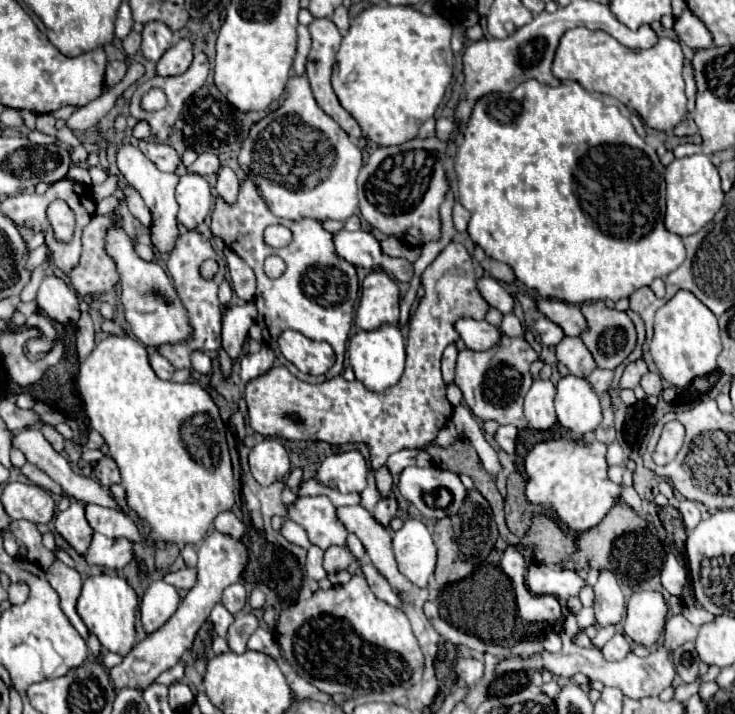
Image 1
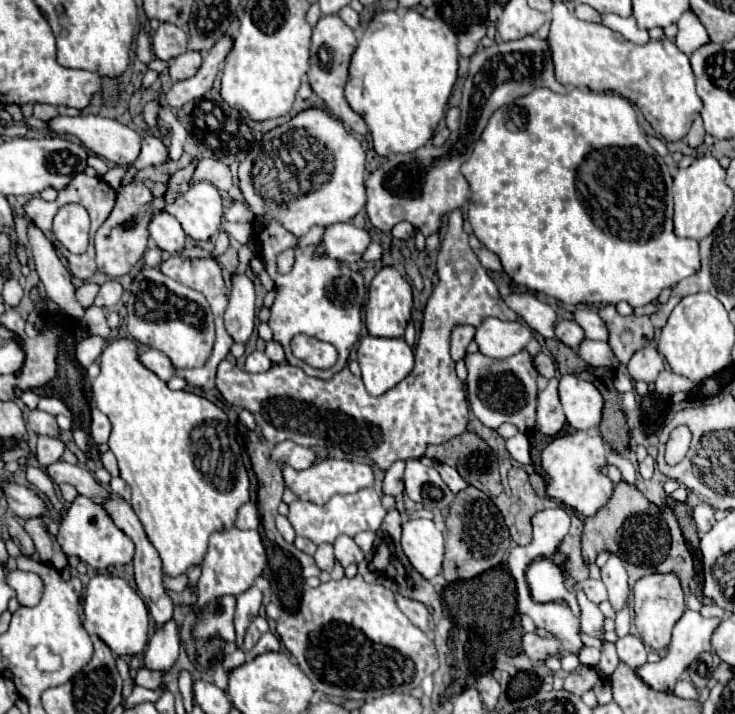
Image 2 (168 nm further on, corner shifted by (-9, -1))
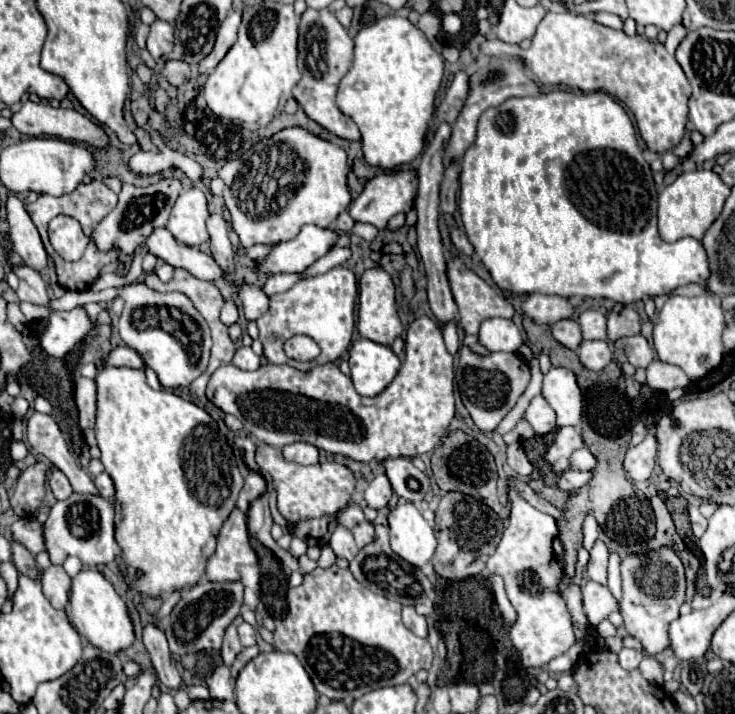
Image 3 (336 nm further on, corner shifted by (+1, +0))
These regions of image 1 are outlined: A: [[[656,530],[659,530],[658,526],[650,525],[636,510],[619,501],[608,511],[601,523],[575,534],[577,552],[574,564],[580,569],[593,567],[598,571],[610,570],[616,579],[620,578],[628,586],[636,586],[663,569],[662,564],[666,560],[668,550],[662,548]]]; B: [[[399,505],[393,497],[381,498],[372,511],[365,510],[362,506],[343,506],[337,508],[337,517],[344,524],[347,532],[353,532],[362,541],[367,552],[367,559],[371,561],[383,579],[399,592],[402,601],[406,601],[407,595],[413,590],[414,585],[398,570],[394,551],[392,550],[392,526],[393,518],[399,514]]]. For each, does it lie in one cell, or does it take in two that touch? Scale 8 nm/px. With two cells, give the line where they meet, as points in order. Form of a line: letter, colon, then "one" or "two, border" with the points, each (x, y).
A: one
B: two, border (371, 511), (370, 513), (382, 525), (390, 528)

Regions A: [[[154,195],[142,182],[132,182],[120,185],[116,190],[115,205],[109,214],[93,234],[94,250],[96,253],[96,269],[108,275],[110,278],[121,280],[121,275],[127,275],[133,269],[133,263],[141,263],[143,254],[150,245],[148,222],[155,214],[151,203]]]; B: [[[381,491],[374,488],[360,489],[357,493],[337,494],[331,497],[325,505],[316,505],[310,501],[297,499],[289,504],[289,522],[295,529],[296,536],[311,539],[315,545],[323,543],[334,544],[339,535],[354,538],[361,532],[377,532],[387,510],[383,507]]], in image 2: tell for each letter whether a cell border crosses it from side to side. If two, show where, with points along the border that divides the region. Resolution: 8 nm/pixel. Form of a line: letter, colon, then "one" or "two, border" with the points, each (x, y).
A: one
B: one

